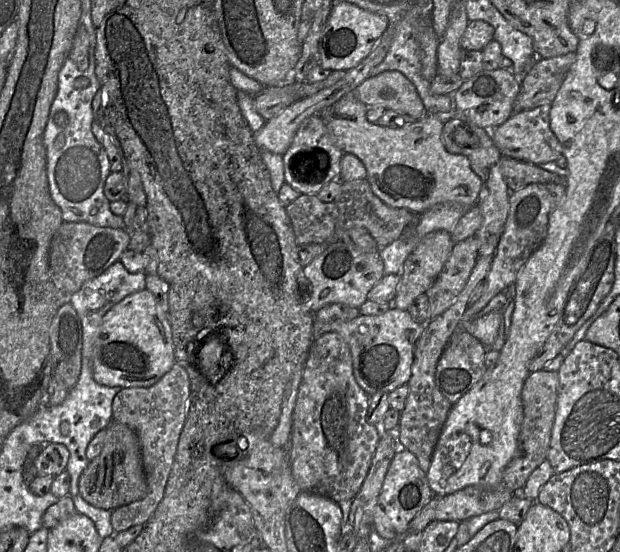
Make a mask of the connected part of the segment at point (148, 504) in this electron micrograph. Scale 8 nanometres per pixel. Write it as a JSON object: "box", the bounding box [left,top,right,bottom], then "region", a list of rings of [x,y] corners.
{"box":[110,363,190,532],"region":[[[177,363],[154,385],[121,388],[115,395],[112,402],[112,418],[129,426],[138,436],[147,492],[142,499],[111,511],[110,523],[114,532],[127,530],[133,526],[143,526],[163,499],[180,435],[186,422],[190,395],[189,374]]]}

